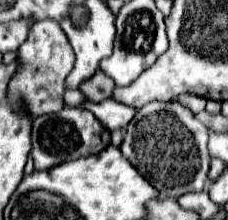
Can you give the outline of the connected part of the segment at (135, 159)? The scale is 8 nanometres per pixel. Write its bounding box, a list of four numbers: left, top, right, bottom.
[121,102,209,198]

